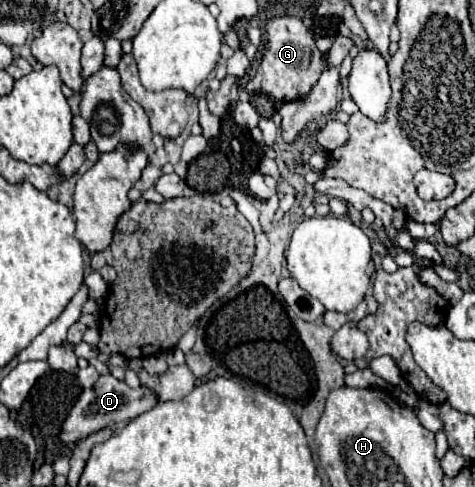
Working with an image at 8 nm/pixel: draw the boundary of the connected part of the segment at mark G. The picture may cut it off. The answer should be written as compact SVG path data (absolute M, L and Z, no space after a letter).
M276 17L266 25L266 49L262 51L260 67L256 75L248 81L246 91L262 91L276 101L294 101L298 97L304 97L316 79L320 77L322 69L326 67L324 55L314 45L312 31L298 19L298 17Z

